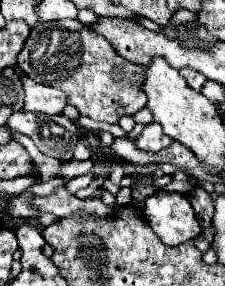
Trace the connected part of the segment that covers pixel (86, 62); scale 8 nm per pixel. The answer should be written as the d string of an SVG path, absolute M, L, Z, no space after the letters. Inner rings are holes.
M77 19L37 23L25 41L23 51L19 53L17 67L37 83L63 89L69 97L69 103L75 105L81 115L95 121L117 123L119 117L133 115L147 103L147 97L143 97L143 89L140 89L142 66L119 57L105 37L99 37L99 33ZM119 66L125 72L134 72L129 74L130 81L112 79L112 69Z

